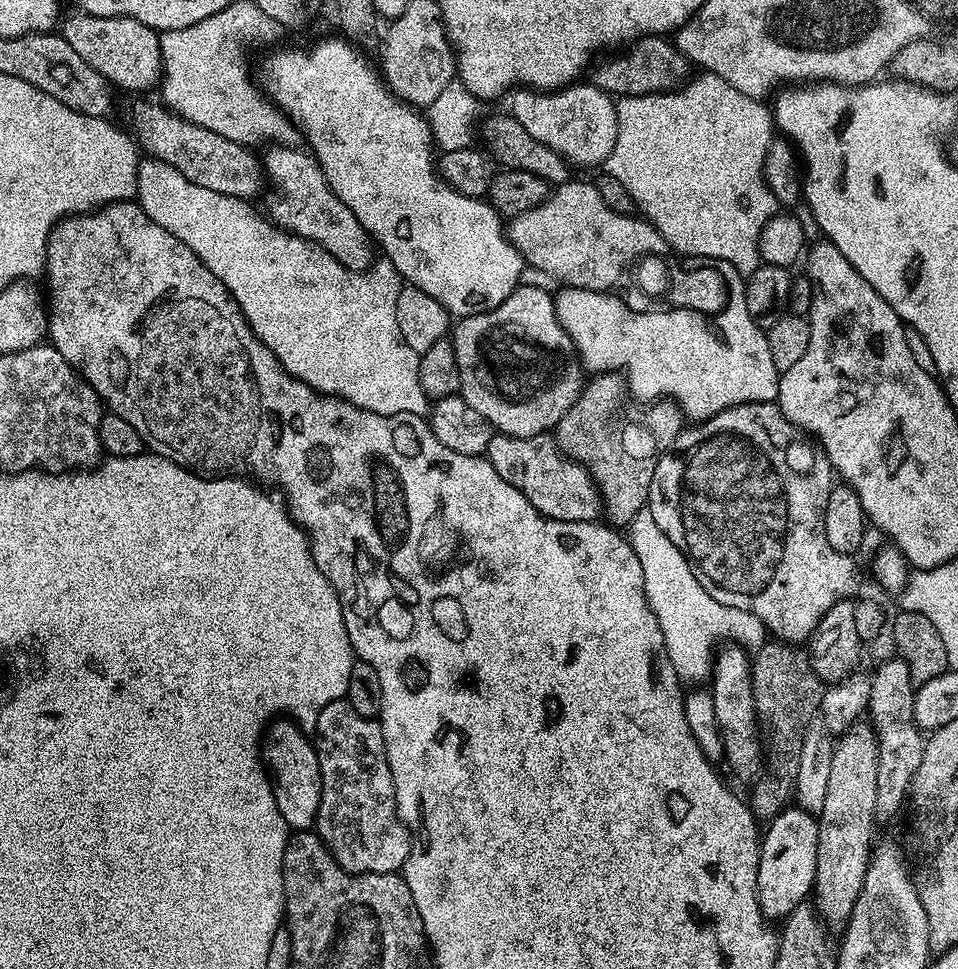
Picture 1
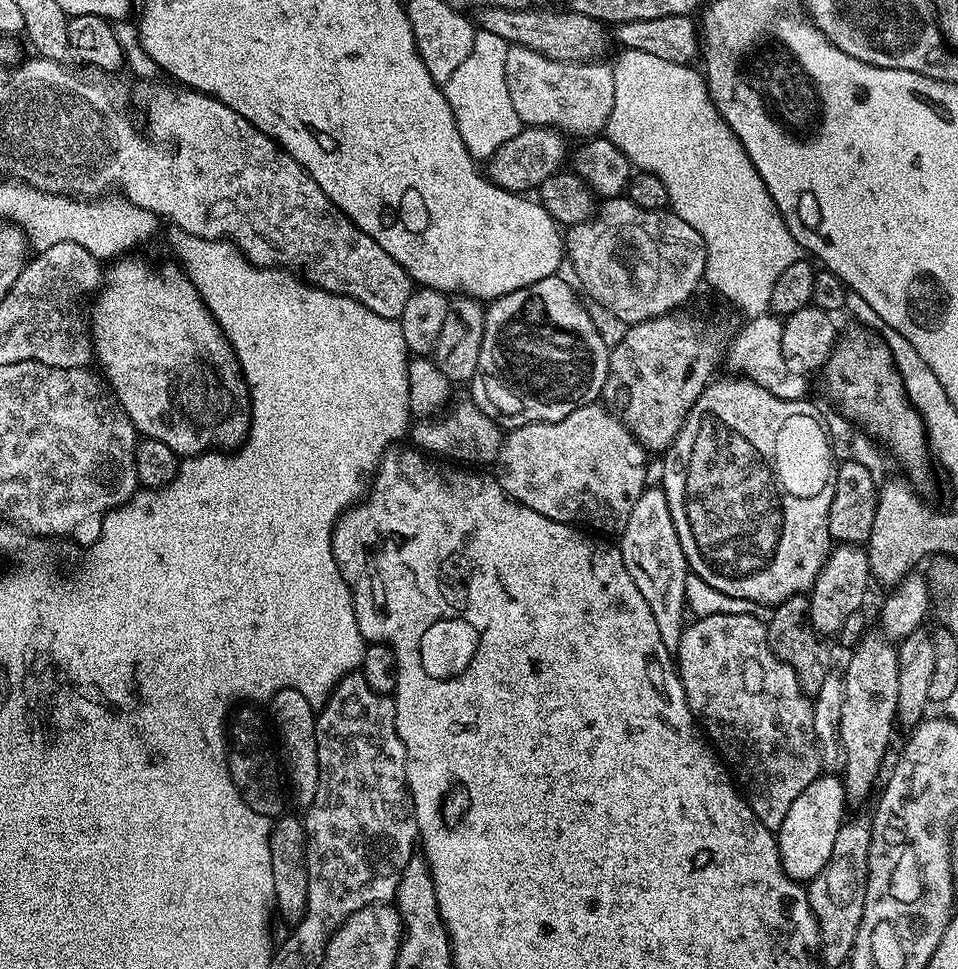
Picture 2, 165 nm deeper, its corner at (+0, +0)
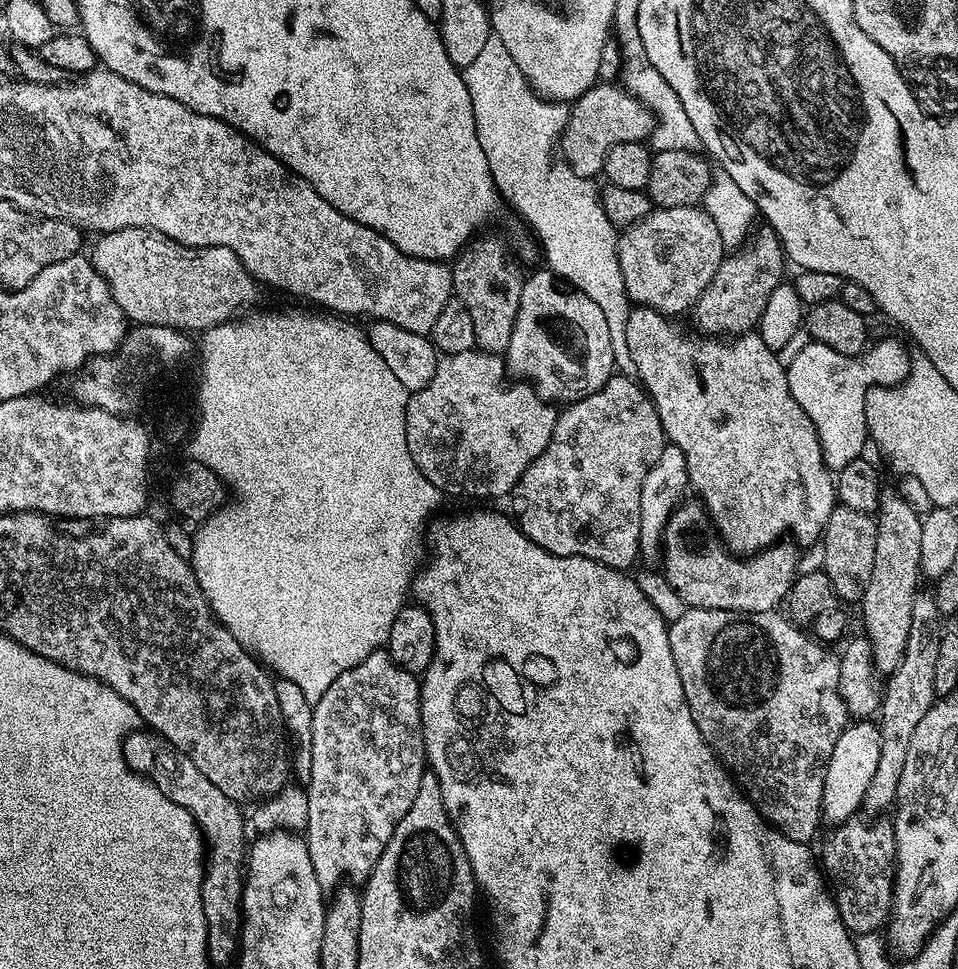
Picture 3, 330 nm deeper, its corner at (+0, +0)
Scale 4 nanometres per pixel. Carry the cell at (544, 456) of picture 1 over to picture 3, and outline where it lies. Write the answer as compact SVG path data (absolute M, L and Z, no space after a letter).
M614 374L594 394L574 401L574 403L567 405L557 415L554 432L550 438L550 442L546 446L546 450L542 450L542 454L538 454L538 458L534 458L534 462L530 462L530 466L526 466L522 478L516 483L516 487L510 493L513 512L511 512L511 515L514 517L515 523L518 525L520 531L523 532L525 538L534 541L539 548L546 549L550 554L554 554L555 556L581 556L582 558L590 558L594 562L605 564L611 568L628 570L628 567L635 560L638 560L640 556L639 498L641 497L642 482L645 481L646 474L649 473L650 468L658 461L658 456L662 454L665 443L664 427L658 418L656 403L652 401L651 396L644 391L643 387L637 381Z

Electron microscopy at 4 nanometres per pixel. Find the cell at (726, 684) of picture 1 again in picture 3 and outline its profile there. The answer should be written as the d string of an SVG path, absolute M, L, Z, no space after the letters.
M685 607L684 613L668 624L668 641L674 654L674 666L678 666L678 678L682 678L682 690L686 694L686 702L690 706L690 714L694 714L694 726L702 734L702 738L716 753L721 764L728 769L741 792L747 796L753 808L786 838L799 844L808 844L816 836L816 831L822 825L822 786L826 766L830 762L830 754L834 754L834 742L844 733L850 723L846 706L840 697L838 674L840 661L835 655L827 652L827 647L821 646L815 639L810 638L807 631L801 630L787 615L779 611L771 612L727 612L712 608Z

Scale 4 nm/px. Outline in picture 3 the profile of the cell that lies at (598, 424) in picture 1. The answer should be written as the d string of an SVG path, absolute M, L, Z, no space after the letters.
M757 227L739 248L725 255L714 278L710 278L710 286L702 290L698 302L690 309L690 317L692 316L693 322L696 323L695 331L713 338L731 338L753 331L760 323L762 310L766 310L766 302L770 302L770 294L774 294L776 287L785 279L784 264L786 265L786 257L778 234L773 228Z

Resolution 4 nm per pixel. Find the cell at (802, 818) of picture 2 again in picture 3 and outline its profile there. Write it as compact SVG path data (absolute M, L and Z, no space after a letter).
M860 718L849 723L838 742L834 742L834 754L830 754L830 762L824 775L820 807L823 819L827 823L829 820L829 825L843 824L845 820L855 817L861 811L866 786L870 786L870 777L878 764L879 745L880 729L868 718Z

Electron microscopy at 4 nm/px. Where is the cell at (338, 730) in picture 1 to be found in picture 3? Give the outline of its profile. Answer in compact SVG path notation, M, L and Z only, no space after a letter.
M387 651L371 652L358 666L338 674L330 690L312 706L312 761L308 793L306 839L314 874L323 890L335 890L345 882L363 885L374 870L390 834L406 810L414 806L418 786L426 774L424 735L420 717L420 680L393 662Z

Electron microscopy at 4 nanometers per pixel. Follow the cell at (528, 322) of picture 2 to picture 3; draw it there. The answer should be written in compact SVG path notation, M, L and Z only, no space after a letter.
M549 270L529 275L508 342L507 371L531 382L544 400L567 406L598 391L614 375L614 366L601 307Z

